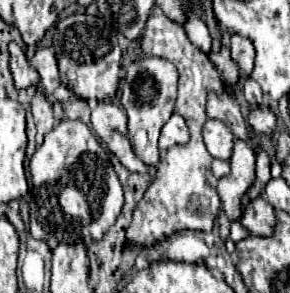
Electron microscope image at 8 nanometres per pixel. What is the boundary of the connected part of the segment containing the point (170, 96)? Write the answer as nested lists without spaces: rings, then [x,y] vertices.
[[[141,56],[139,60],[135,60],[127,68],[121,88],[123,88],[121,90],[121,104],[127,114],[131,148],[141,162],[145,162],[147,166],[157,166],[157,162],[159,162],[157,138],[159,138],[161,126],[173,114],[173,106],[175,106],[175,98],[177,98],[177,70],[165,58]]]

